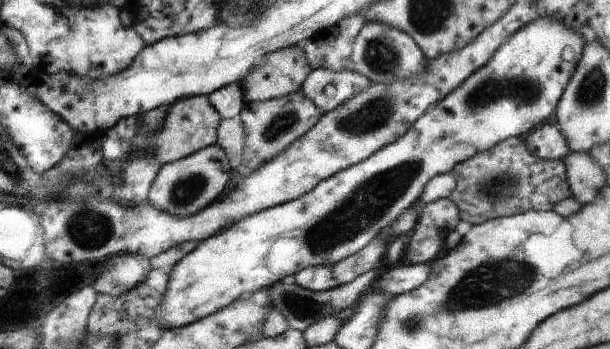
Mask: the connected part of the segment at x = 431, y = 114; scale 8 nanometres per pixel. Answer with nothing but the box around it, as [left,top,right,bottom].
[150,17,586,327]

